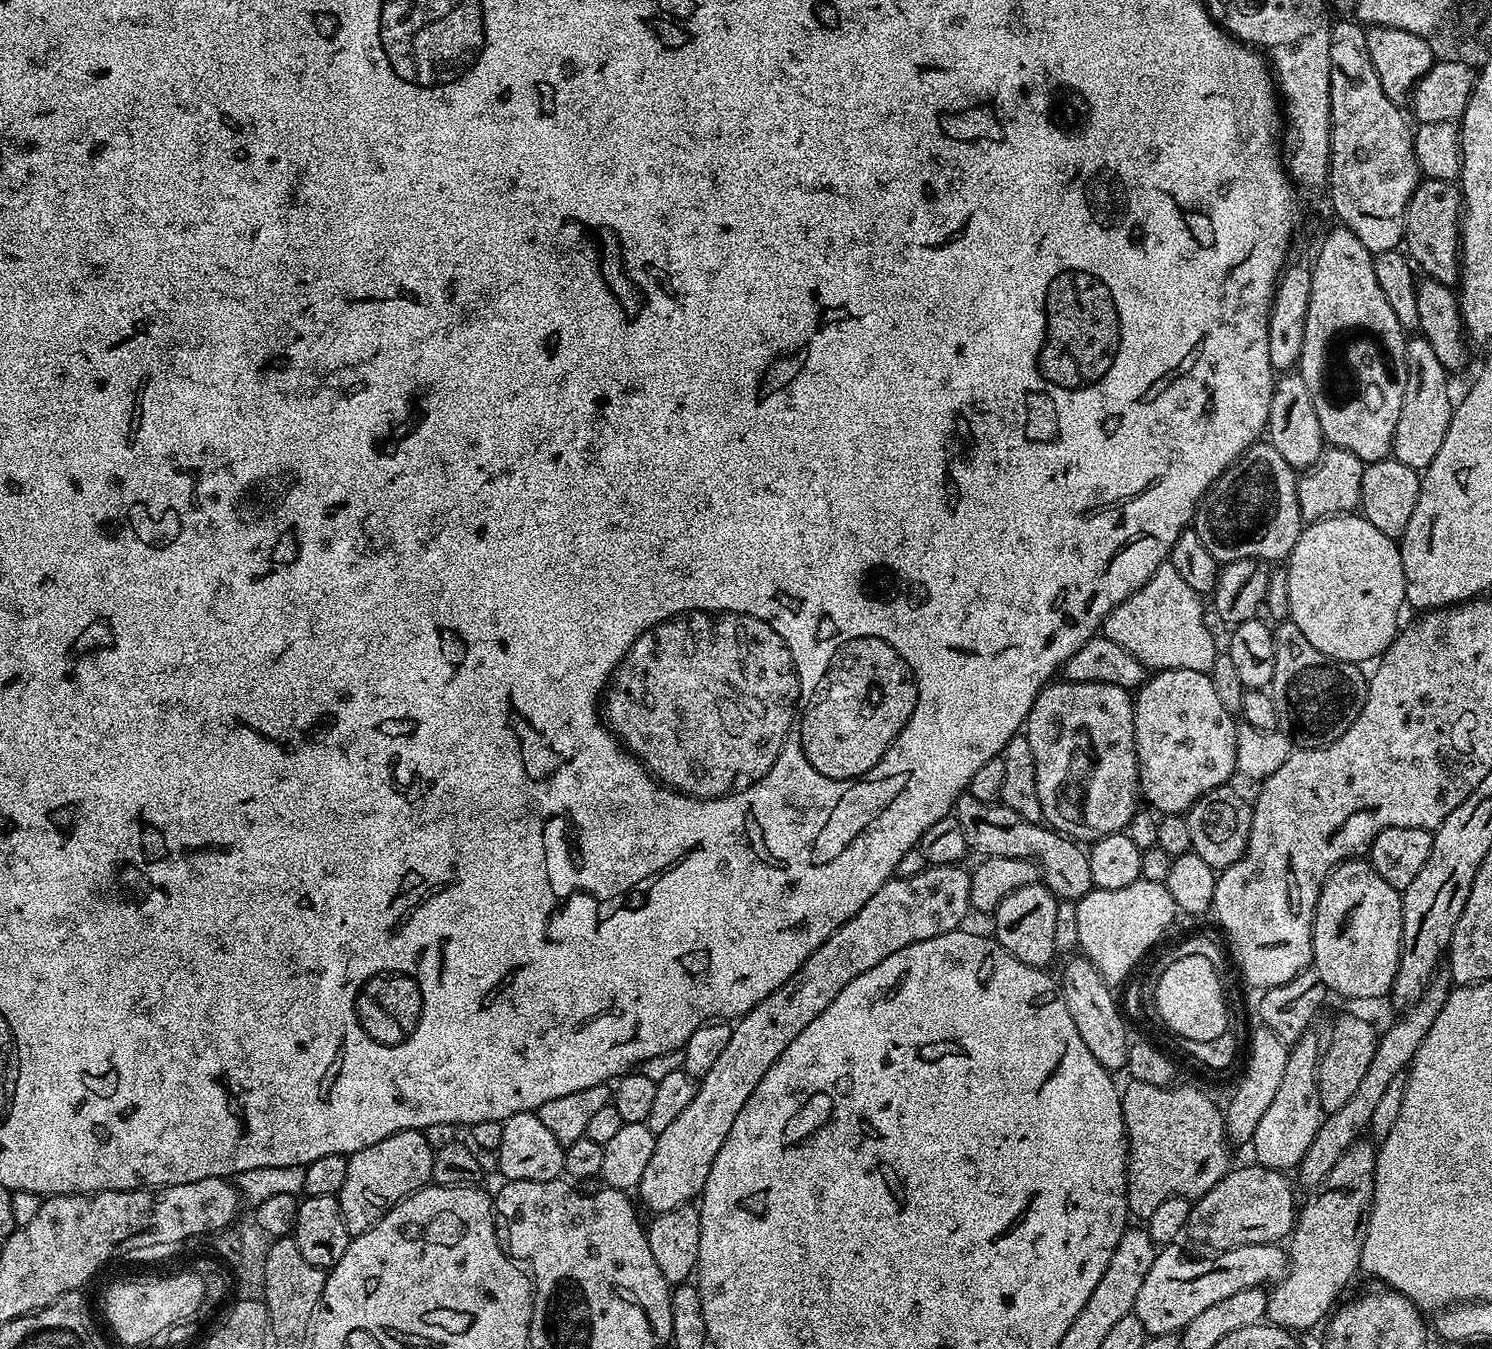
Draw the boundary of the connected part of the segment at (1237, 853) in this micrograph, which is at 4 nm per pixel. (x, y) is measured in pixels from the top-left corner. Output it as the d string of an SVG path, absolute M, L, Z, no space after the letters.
M1232 786L1215 788L1198 798L1198 802L1188 809L1186 819L1190 826L1192 851L1206 862L1206 866L1223 870L1242 858L1252 829L1252 804L1244 801Z

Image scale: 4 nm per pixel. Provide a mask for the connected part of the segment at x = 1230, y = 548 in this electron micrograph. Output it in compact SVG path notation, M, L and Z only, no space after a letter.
M1251 444L1196 505L1194 527L1202 546L1221 565L1235 560L1287 561L1302 531L1297 479L1297 473L1272 444Z

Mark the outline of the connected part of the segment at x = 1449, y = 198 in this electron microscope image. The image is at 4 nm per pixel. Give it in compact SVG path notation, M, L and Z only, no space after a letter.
M1421 179L1406 210L1404 239L1407 255L1423 275L1452 286L1460 279L1460 217L1462 197L1453 181Z

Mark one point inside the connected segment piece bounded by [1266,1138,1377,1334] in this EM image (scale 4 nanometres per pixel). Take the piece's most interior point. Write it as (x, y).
(1326, 1250)

